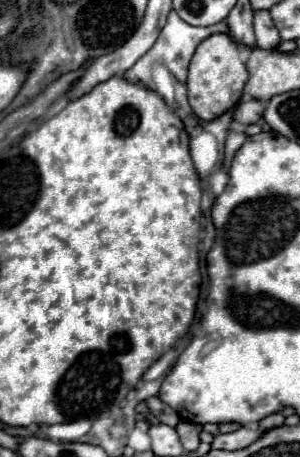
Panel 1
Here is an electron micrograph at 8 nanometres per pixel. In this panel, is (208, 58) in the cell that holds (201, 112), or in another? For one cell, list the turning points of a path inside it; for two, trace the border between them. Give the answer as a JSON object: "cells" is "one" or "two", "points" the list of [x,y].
{"cells":"one","points":[[207,106],[194,76]]}

